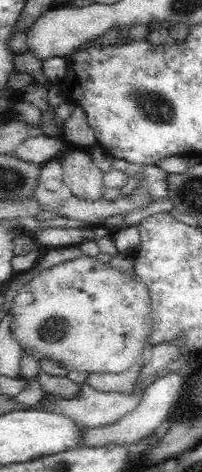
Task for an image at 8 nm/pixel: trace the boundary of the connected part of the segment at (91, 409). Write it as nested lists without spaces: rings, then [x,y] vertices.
[[[88,380],[76,383],[76,386],[78,386],[78,392],[74,394],[74,398],[60,398],[60,396],[54,396],[54,394],[48,394],[42,390],[40,396],[37,396],[36,402],[42,411],[62,415],[72,423],[72,427],[84,429],[106,426],[106,424],[118,420],[120,416],[132,411],[140,398],[140,395],[100,391],[100,388],[92,387],[92,383],[88,383]]]

